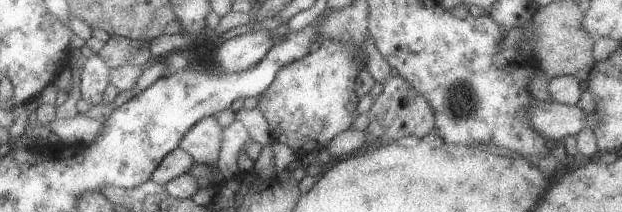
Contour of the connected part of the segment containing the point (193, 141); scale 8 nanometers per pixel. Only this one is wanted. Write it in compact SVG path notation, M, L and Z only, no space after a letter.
M215 117L203 119L183 139L182 149L191 153L199 164L215 165L220 161L225 129Z

